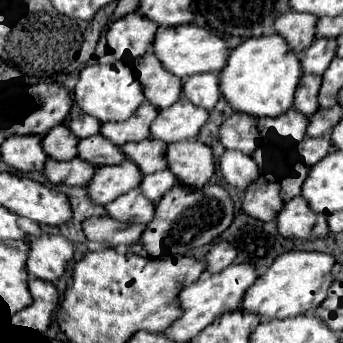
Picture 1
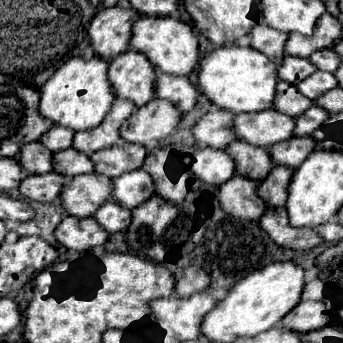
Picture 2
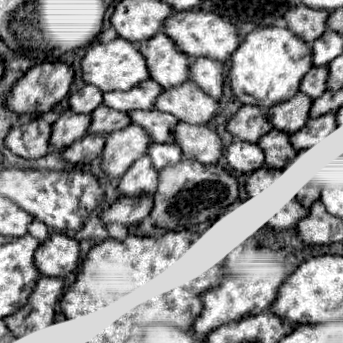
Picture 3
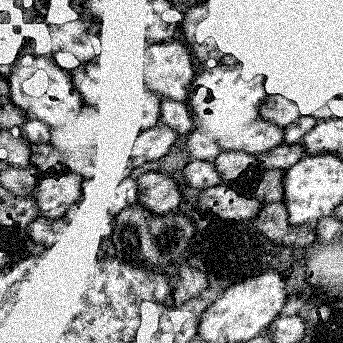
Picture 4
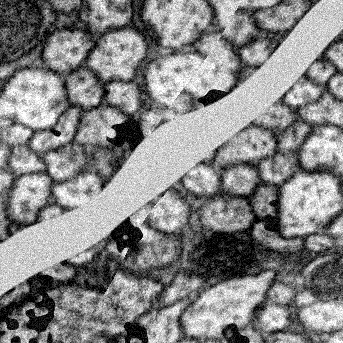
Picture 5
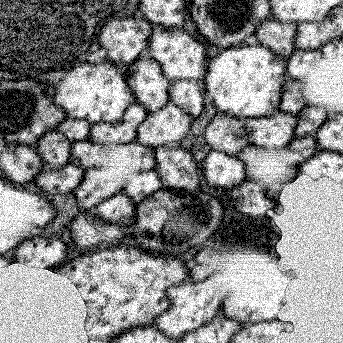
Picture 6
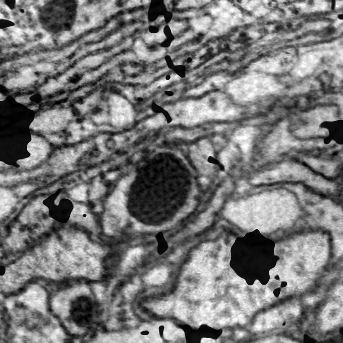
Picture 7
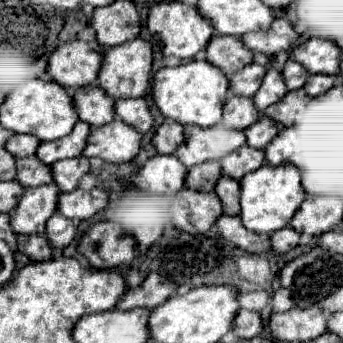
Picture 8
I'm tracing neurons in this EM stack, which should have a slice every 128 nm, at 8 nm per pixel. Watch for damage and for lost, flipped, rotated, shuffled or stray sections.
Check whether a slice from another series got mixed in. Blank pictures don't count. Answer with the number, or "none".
7

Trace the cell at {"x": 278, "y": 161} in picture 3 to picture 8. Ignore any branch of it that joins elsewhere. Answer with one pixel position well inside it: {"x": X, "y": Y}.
{"x": 202, "y": 178}

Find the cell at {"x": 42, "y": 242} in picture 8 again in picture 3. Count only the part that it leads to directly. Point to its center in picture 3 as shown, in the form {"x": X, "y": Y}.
{"x": 130, "y": 211}

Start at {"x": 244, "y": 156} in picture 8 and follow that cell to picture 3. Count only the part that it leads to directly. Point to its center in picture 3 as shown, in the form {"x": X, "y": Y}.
{"x": 319, "y": 130}

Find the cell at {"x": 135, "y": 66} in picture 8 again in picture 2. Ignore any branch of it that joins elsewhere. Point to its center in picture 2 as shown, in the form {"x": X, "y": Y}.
{"x": 168, "y": 41}

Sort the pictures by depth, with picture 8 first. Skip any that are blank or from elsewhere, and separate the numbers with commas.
8, 5, 4, 2, 6, 1, 3

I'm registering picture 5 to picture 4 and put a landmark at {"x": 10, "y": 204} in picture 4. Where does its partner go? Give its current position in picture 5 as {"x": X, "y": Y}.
{"x": 1, "y": 203}

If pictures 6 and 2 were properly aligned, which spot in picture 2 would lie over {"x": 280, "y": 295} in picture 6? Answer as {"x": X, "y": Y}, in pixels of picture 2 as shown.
{"x": 288, "y": 294}

